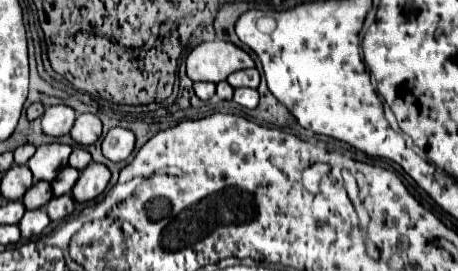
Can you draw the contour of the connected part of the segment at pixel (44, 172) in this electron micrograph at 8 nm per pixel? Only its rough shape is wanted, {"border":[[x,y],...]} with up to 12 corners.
{"border":[[39,146],[27,166],[35,182],[55,180],[73,148]]}

